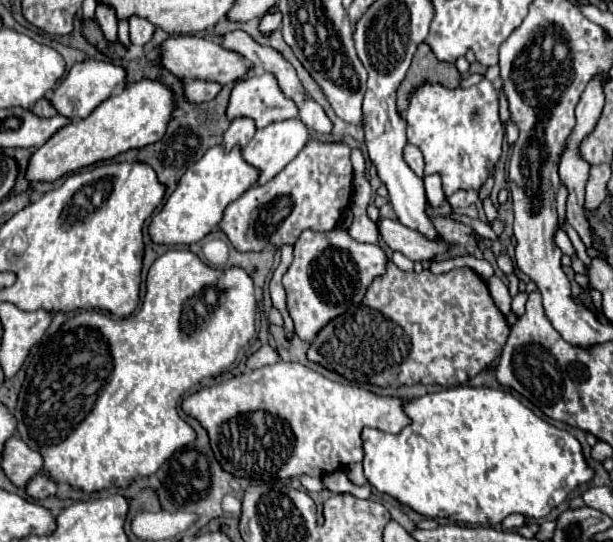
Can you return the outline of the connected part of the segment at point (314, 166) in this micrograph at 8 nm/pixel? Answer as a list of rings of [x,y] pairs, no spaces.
[[[310,141],[294,161],[264,185],[250,187],[232,201],[220,229],[228,235],[238,251],[262,251],[266,247],[294,245],[304,229],[332,231],[350,205],[352,195],[352,163],[350,147],[342,141],[322,143]]]

